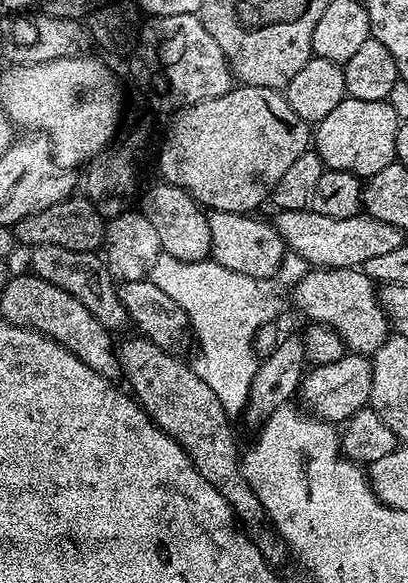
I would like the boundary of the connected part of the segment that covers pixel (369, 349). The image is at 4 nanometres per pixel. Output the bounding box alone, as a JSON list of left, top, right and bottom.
[291,267,390,357]

